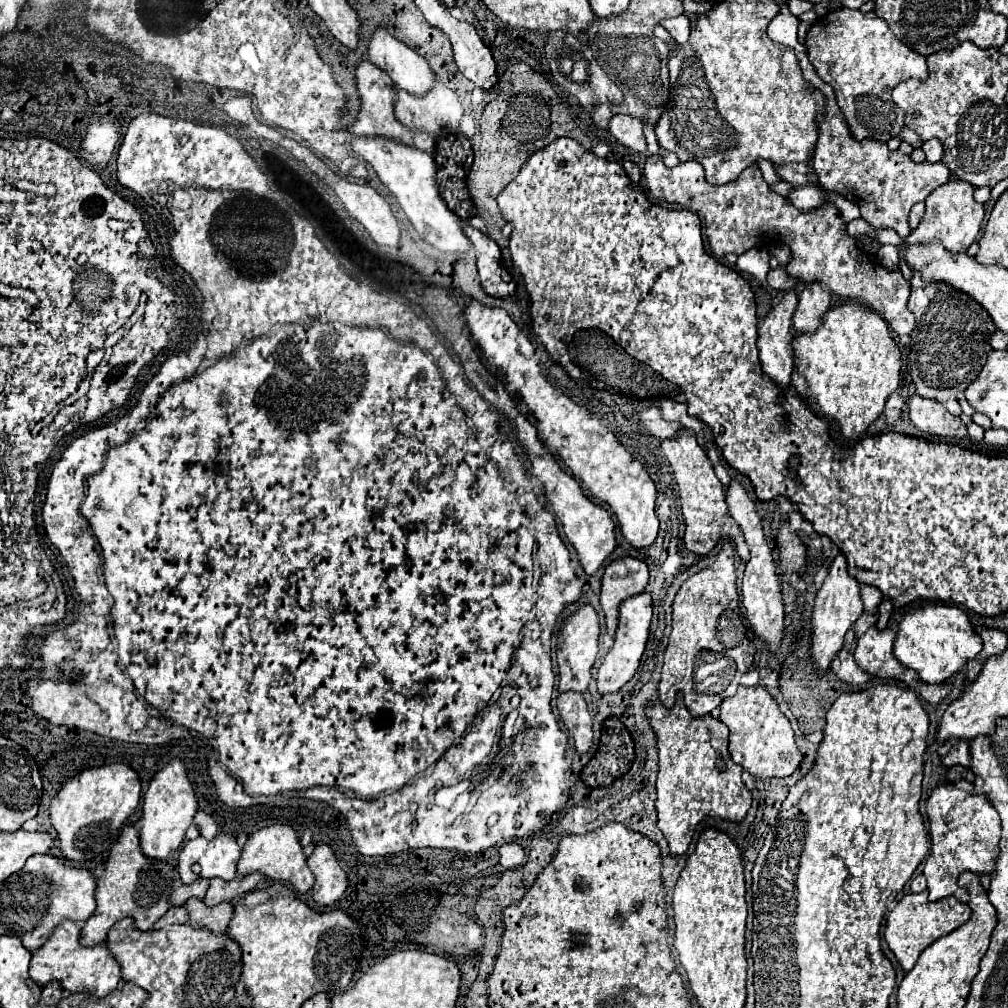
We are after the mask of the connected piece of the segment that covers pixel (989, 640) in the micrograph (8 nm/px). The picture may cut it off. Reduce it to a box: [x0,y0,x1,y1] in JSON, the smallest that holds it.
[975,627,1007,663]

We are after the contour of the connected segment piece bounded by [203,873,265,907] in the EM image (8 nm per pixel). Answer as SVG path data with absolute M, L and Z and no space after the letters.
M251 873L247 877L235 877L233 881L211 879L203 903L207 907L215 907L223 901L233 901L237 897L243 897L249 891L255 891L259 887L259 883L263 883L263 881L265 881L265 877L261 873Z

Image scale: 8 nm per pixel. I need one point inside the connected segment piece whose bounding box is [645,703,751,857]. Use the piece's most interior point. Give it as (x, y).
(697, 779)

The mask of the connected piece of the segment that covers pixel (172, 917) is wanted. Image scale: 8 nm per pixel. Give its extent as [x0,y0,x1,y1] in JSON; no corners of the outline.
[153,907,187,929]

